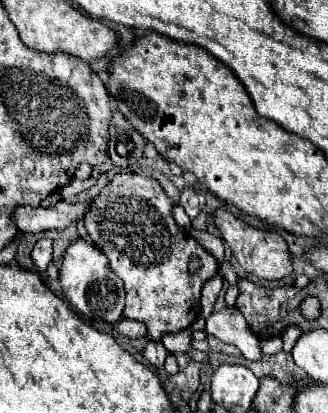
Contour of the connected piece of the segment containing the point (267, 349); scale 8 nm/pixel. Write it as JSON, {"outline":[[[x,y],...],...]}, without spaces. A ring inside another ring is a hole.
{"outline":[[[275,336],[275,338],[265,338],[265,340],[261,340],[261,350],[263,350],[265,354],[277,354],[277,352],[281,350],[281,344],[283,344],[281,336]]]}

